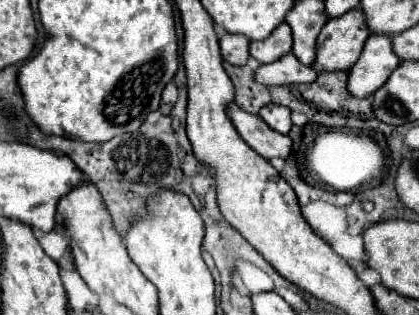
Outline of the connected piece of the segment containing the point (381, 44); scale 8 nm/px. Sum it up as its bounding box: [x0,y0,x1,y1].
[347,36,399,98]

